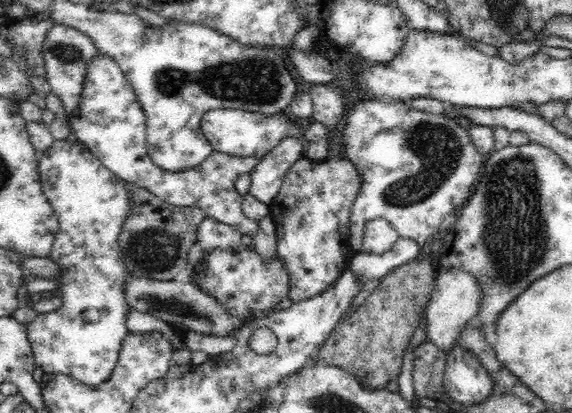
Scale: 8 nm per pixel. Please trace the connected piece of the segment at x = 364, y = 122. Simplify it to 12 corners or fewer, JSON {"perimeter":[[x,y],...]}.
{"perimeter":[[359,100],[349,243],[387,220],[425,248],[486,158],[462,124]]}

